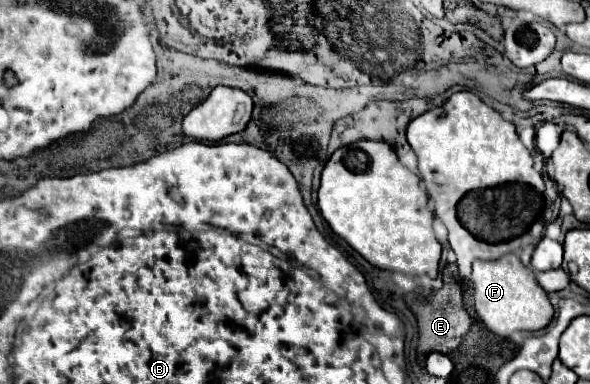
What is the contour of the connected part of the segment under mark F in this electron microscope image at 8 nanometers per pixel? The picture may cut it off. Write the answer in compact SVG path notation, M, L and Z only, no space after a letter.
M506 254L498 260L474 260L472 276L474 306L486 328L498 336L510 336L518 330L542 330L550 324L554 308L534 278L534 272L520 262L516 254Z

